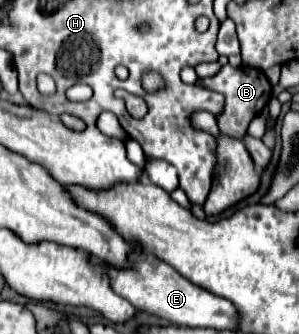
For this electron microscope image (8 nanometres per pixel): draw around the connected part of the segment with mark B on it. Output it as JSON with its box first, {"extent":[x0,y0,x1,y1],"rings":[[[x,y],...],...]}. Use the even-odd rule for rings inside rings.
{"extent":[199,64,271,138],"rings":[[[227,64],[215,76],[199,80],[199,84],[225,96],[225,108],[217,116],[217,126],[219,126],[221,132],[225,132],[229,136],[237,136],[237,138],[241,138],[247,132],[247,126],[249,126],[251,118],[255,118],[271,98],[271,84],[269,84],[267,76],[261,70],[249,68],[249,66],[233,68],[233,66]]]}

